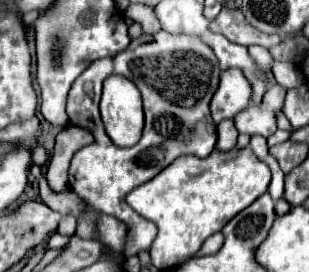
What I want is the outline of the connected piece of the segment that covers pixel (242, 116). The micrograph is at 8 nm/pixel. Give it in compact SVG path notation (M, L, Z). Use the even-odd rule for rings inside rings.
M273 84L261 104L249 104L245 110L241 110L235 116L235 126L243 134L259 134L259 136L269 136L277 130L277 114L283 110L283 100L285 100L287 88Z

